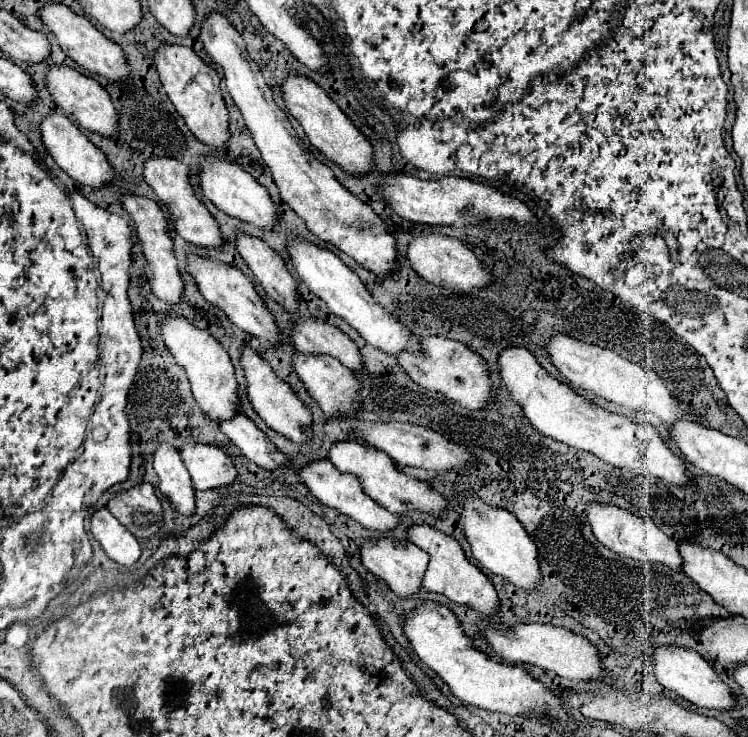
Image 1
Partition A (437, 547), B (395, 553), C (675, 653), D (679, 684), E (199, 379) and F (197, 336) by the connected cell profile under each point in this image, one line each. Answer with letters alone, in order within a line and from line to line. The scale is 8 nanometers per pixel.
A
B
C D
E F

